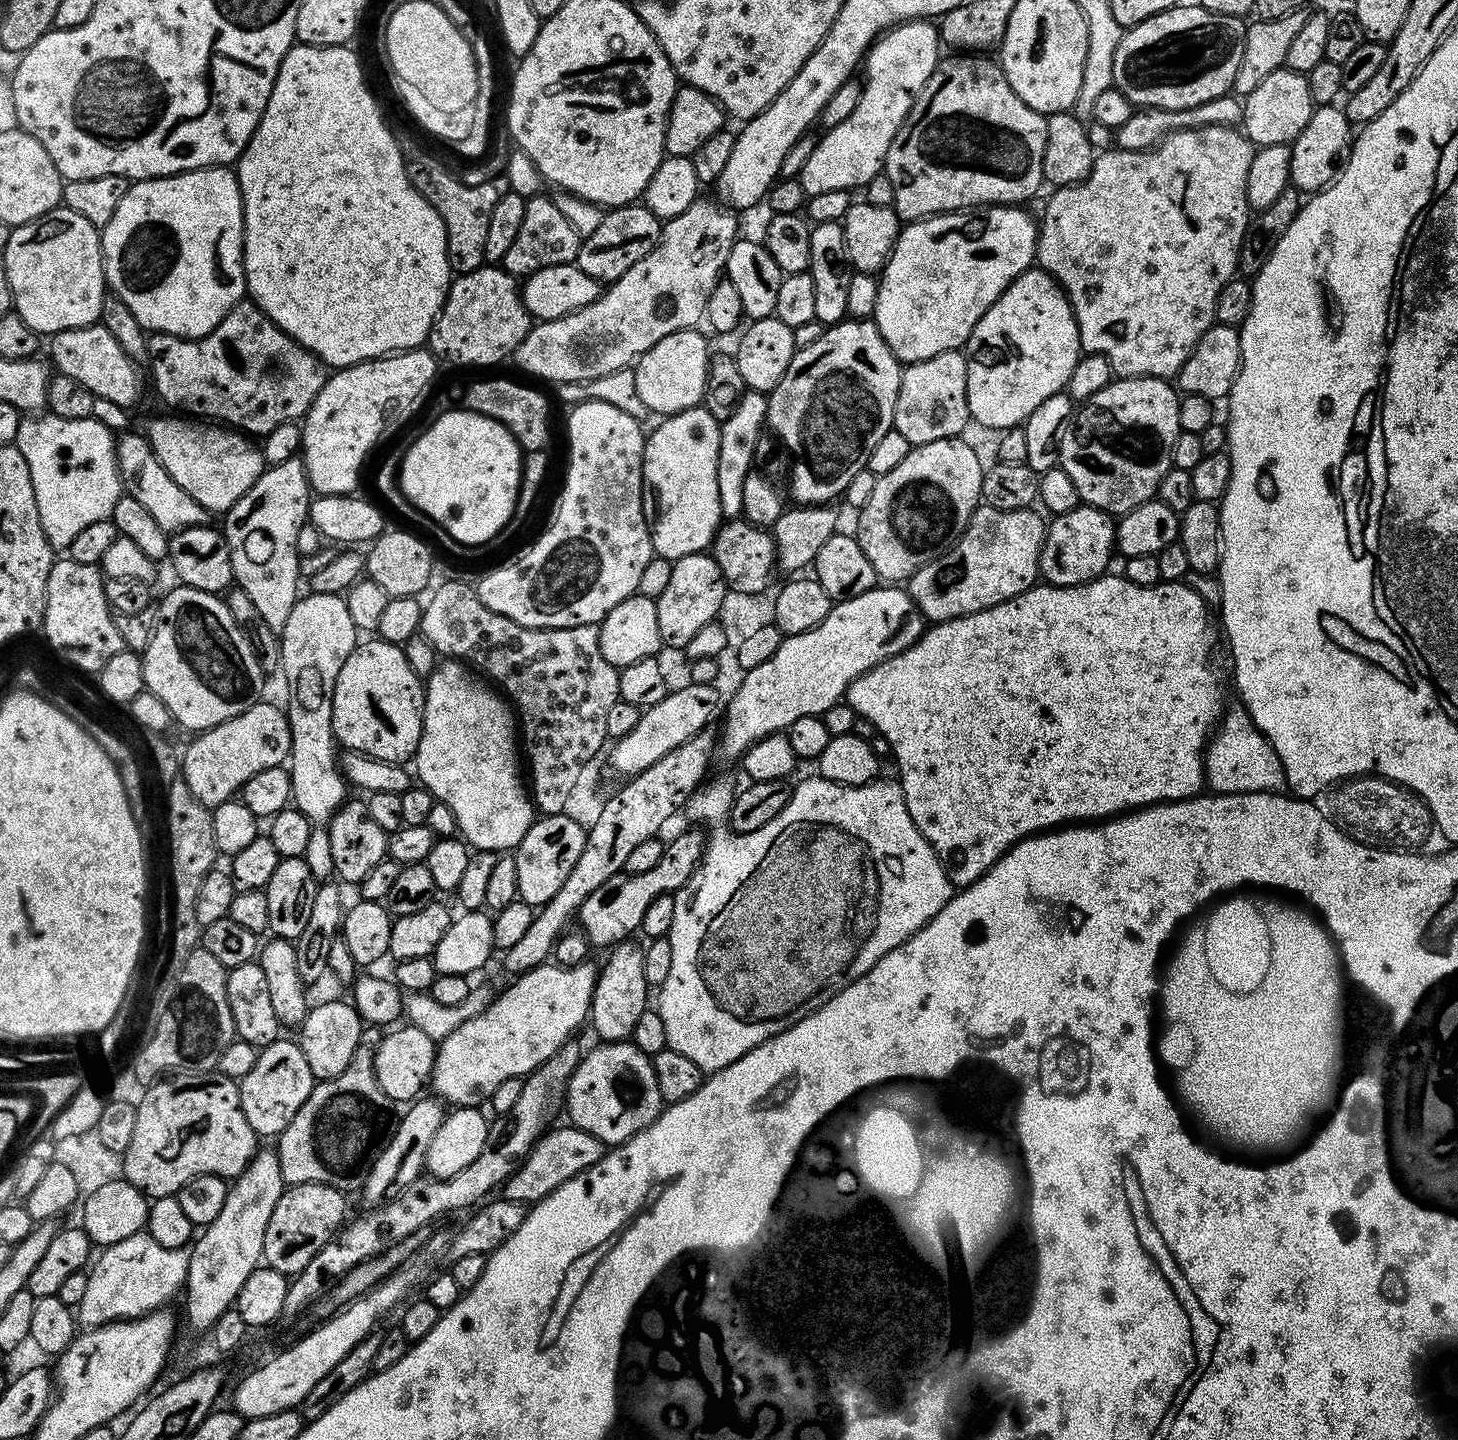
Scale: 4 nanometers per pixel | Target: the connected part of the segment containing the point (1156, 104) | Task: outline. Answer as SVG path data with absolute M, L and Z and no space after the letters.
M1199 2L1177 3L1175 8L1154 14L1154 18L1146 18L1146 22L1125 31L1114 54L1112 87L1117 88L1134 106L1162 110L1186 110L1190 106L1202 106L1202 102L1210 102L1210 98L1229 95L1234 74L1238 74L1238 65L1242 62L1247 29L1248 24L1244 20L1230 18L1230 14L1214 14Z

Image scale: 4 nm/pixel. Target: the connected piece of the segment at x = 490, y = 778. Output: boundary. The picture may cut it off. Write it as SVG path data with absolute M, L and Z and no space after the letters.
M455 658L437 663L432 675L427 677L424 690L424 725L414 757L415 775L418 780L420 775L419 783L437 800L450 806L459 835L473 849L504 854L515 849L526 830L530 830L534 805L522 775L521 761L520 764L516 761L516 752L518 756L518 720L509 701L489 687L469 665Z

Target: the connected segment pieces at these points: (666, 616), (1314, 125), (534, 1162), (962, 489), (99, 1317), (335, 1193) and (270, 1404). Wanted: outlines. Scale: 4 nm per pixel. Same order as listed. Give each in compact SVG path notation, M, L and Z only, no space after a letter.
M707 551L686 554L686 558L675 560L670 570L670 582L666 586L666 590L662 590L662 594L655 600L661 645L665 649L684 649L690 642L690 638L694 638L694 634L698 634L698 630L702 630L702 626L711 624L717 619L719 607L726 603L724 592L726 593L726 585L722 570L718 570L718 562L714 562L714 558Z
M1335 103L1313 107L1310 122L1306 122L1306 130L1302 130L1302 134L1298 134L1298 138L1291 143L1289 170L1291 187L1300 189L1304 194L1323 192L1339 176L1344 161L1352 151L1353 139L1354 125L1343 107Z
M575 1126L567 1127L549 1127L537 1139L532 1149L528 1151L528 1155L524 1157L524 1163L516 1169L516 1173L504 1181L503 1199L522 1202L529 1206L536 1204L554 1190L558 1190L562 1182L570 1182L570 1178L582 1174L582 1170L590 1170L594 1162L604 1157L606 1146L601 1140L594 1138L594 1134L586 1134L586 1130Z
M964 438L939 440L929 444L917 444L899 466L890 474L878 476L870 502L859 509L860 529L854 532L860 541L870 566L874 566L877 577L884 582L904 582L922 566L948 551L966 530L970 518L981 507L980 491L985 465L980 456L964 441Z
M147 1230L109 1244L101 1252L104 1253L95 1257L88 1272L86 1291L78 1309L79 1323L85 1329L100 1328L116 1320L136 1320L147 1312L163 1309L167 1305L164 1303L179 1288L181 1291L188 1279L189 1249L161 1246Z
M294 1184L285 1187L266 1226L263 1263L289 1278L304 1272L306 1266L310 1266L310 1262L345 1223L344 1200L345 1193L325 1184Z
M413 1266L399 1268L398 1271L383 1280L374 1290L346 1308L341 1308L336 1315L326 1321L317 1323L316 1329L309 1336L301 1338L297 1344L289 1346L285 1352L272 1356L261 1368L256 1368L237 1388L232 1396L231 1407L239 1412L245 1420L266 1418L270 1414L290 1412L303 1405L306 1394L329 1370L334 1370L362 1338L366 1338L377 1327L376 1323L395 1306L399 1300L409 1299L408 1291L420 1280L420 1272Z

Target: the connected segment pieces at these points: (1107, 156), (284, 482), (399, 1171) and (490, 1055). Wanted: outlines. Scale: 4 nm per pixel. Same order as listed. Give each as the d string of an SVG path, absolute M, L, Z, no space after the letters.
M1211 124L1201 128L1178 128L1168 133L1160 143L1144 152L1122 150L1113 147L1097 155L1092 172L1081 184L1071 184L1069 188L1055 189L1044 208L1044 221L1038 224L1035 263L1055 278L1072 303L1076 314L1076 325L1080 335L1080 347L1089 356L1104 356L1110 362L1117 377L1162 376L1172 378L1190 358L1192 348L1206 334L1206 330L1216 323L1216 303L1218 294L1226 282L1237 275L1240 263L1240 244L1248 229L1250 207L1247 200L1247 175L1254 153L1254 145L1243 131L1226 124Z
M295 455L286 462L265 467L254 486L223 517L222 531L230 550L235 583L250 594L266 626L277 634L286 626L286 618L290 618L290 610L298 599L296 583L301 583L302 577L296 543L298 530L309 523L309 503L308 474L303 459Z
M417 1098L405 1107L408 1108L405 1112L403 1109L396 1125L394 1138L390 1138L390 1142L384 1147L371 1170L368 1171L368 1177L362 1189L362 1197L364 1196L368 1206L383 1204L389 1193L410 1186L410 1182L420 1179L425 1171L426 1150L430 1150L430 1142L434 1142L434 1134L438 1134L438 1126L442 1126L446 1108L439 1099L424 1099Z
M545 962L521 972L504 993L497 995L482 1014L470 1018L454 1030L446 1039L439 1041L436 1061L432 1071L430 1088L441 1101L452 1106L480 1106L491 1101L494 1090L506 1082L506 1078L523 1078L533 1072L550 1054L554 1054L567 1040L577 1035L576 1027L587 1021L592 1007L592 991L596 985L598 968L592 962L585 962L573 968L563 968L555 962Z

